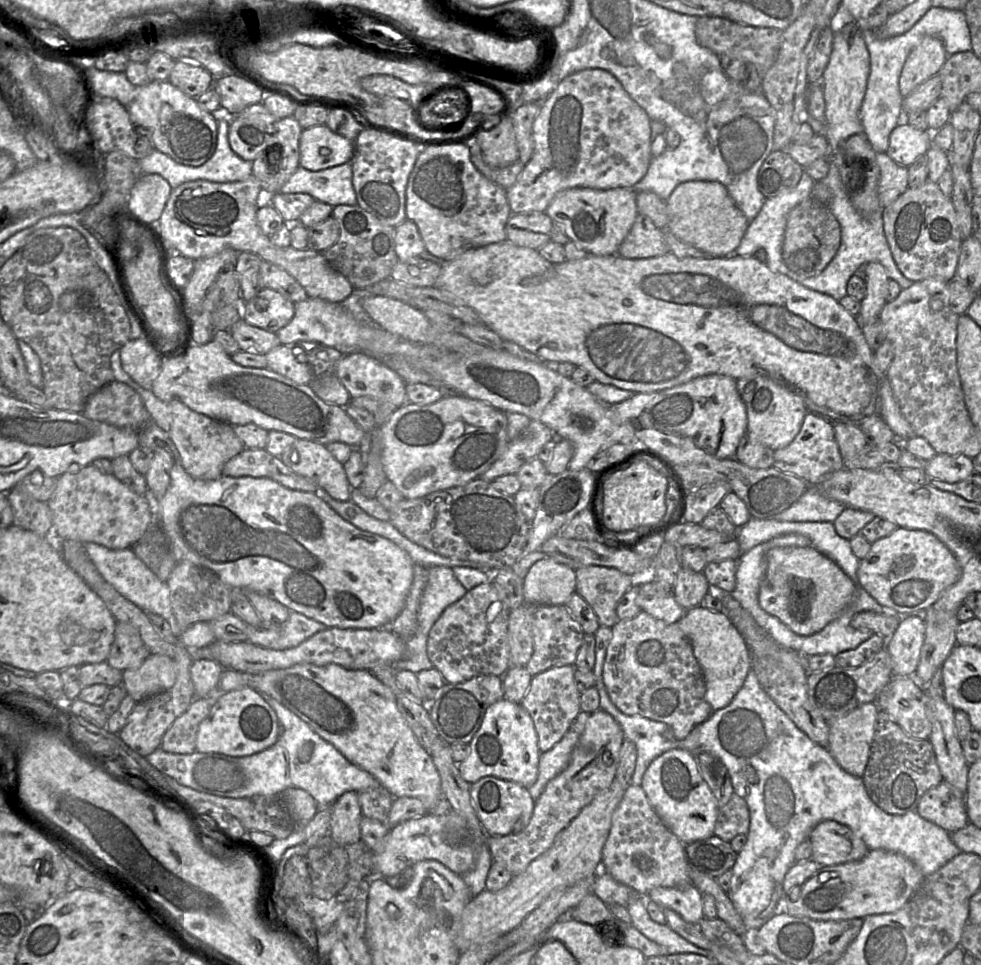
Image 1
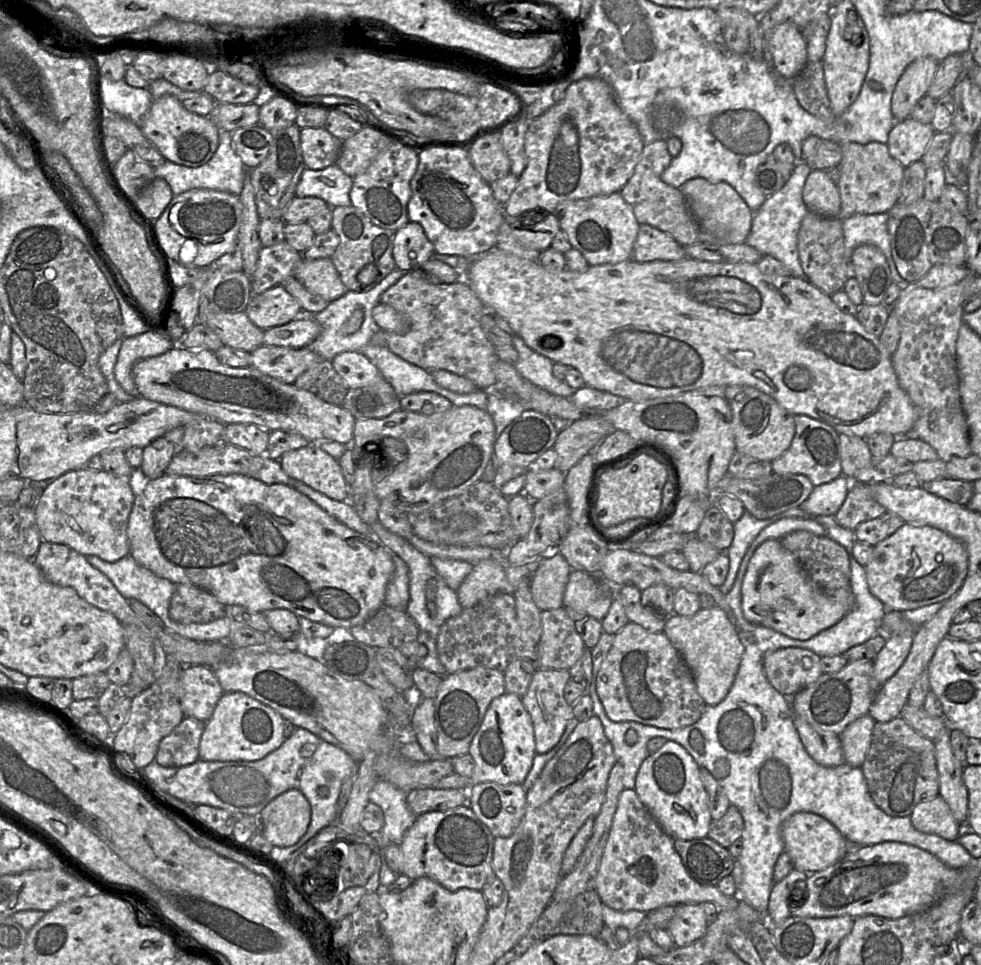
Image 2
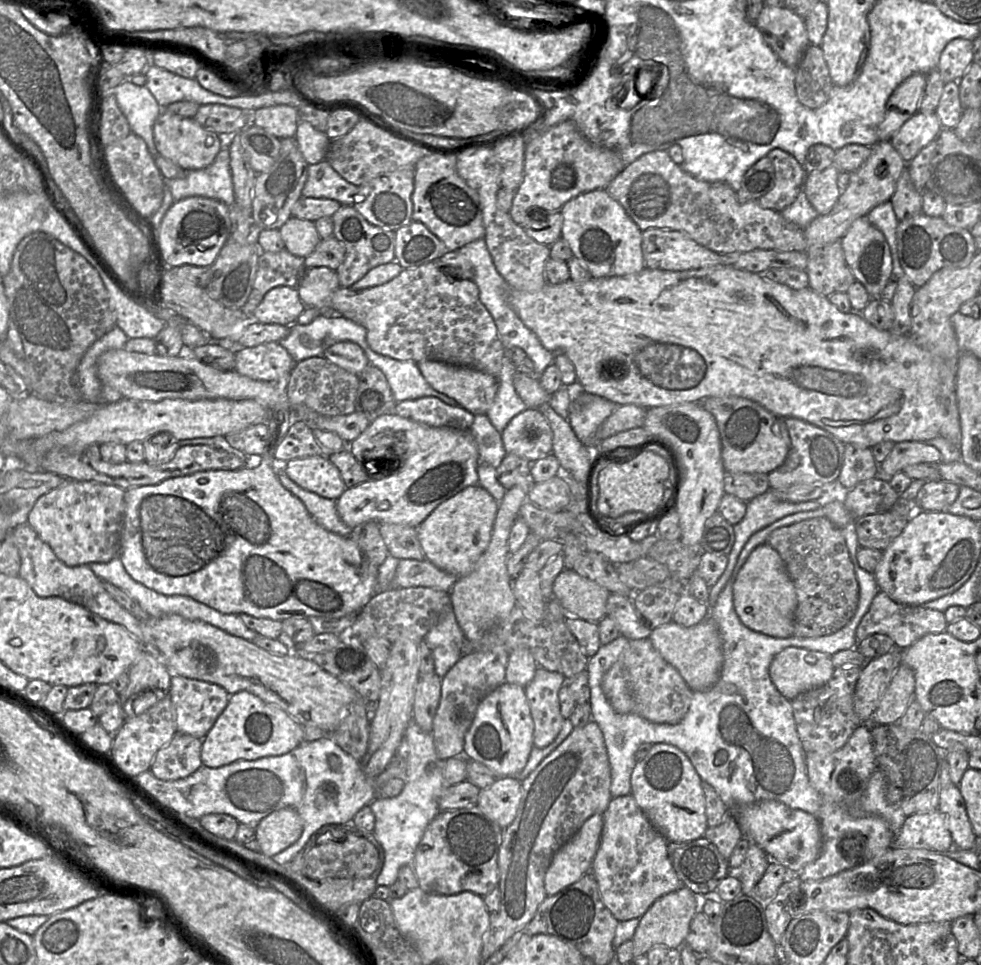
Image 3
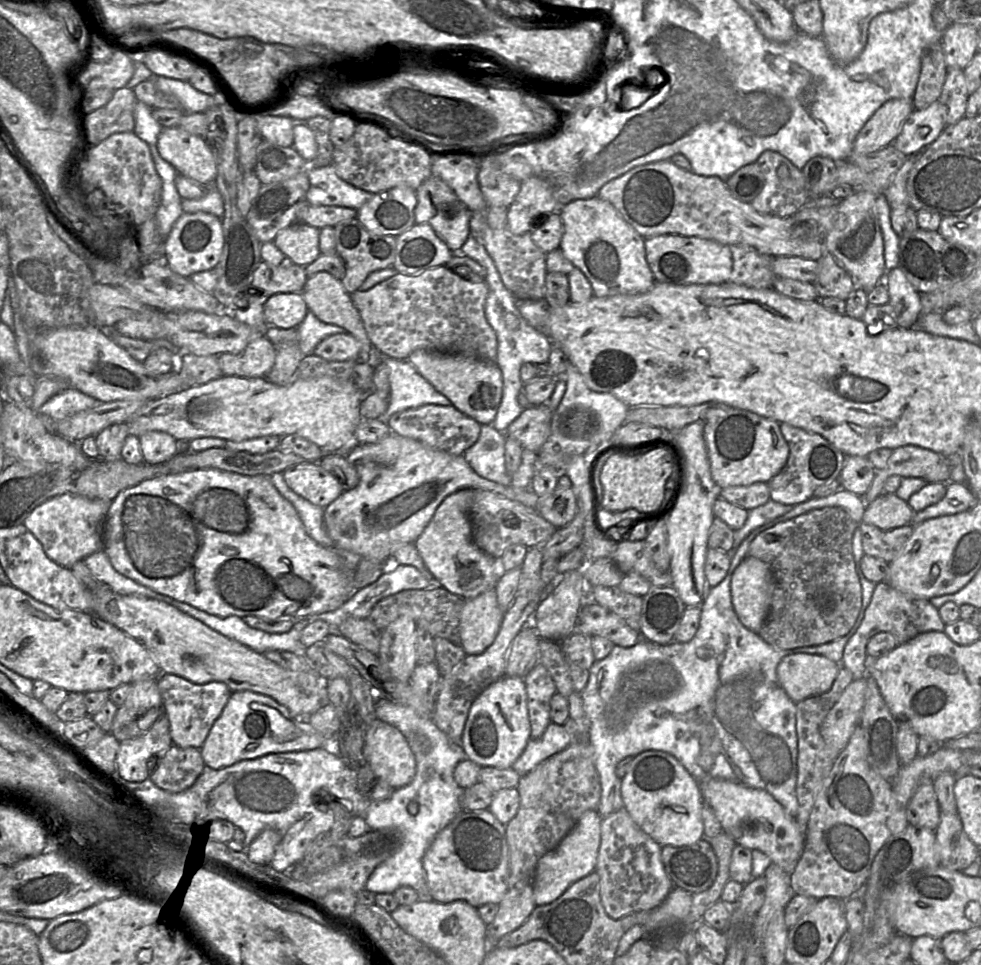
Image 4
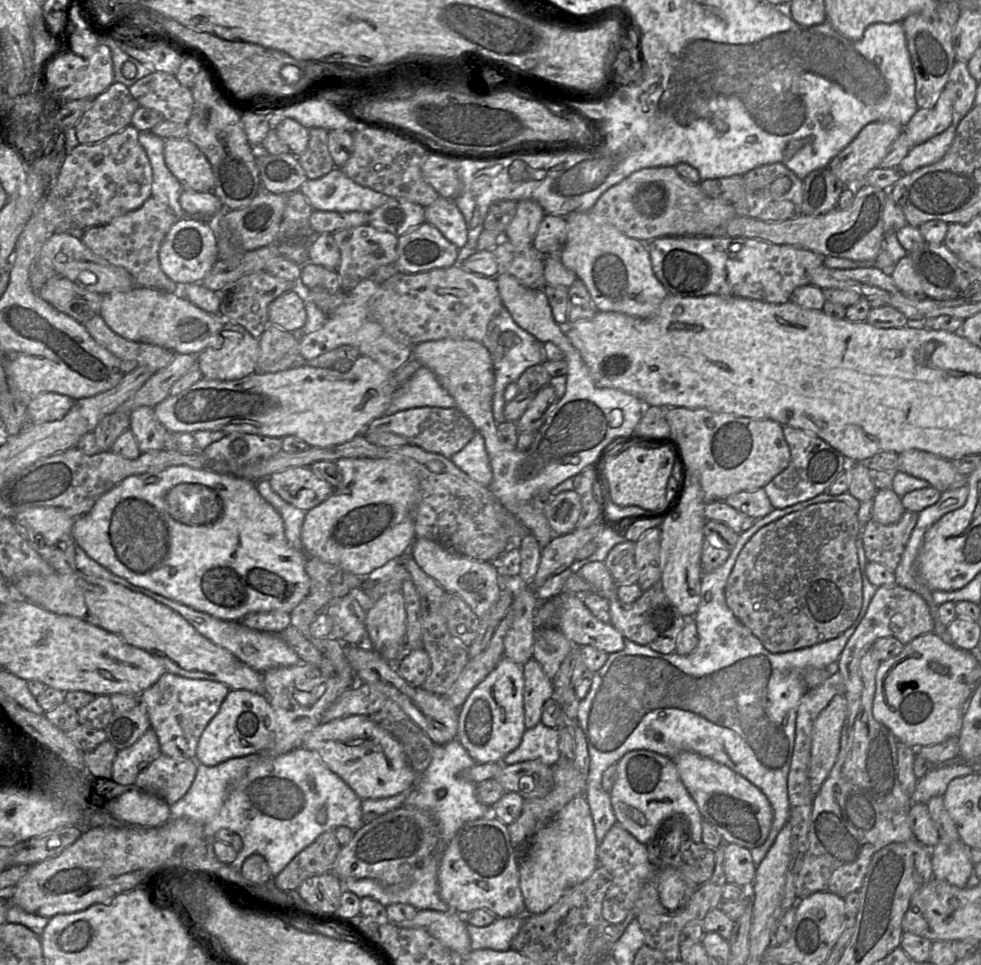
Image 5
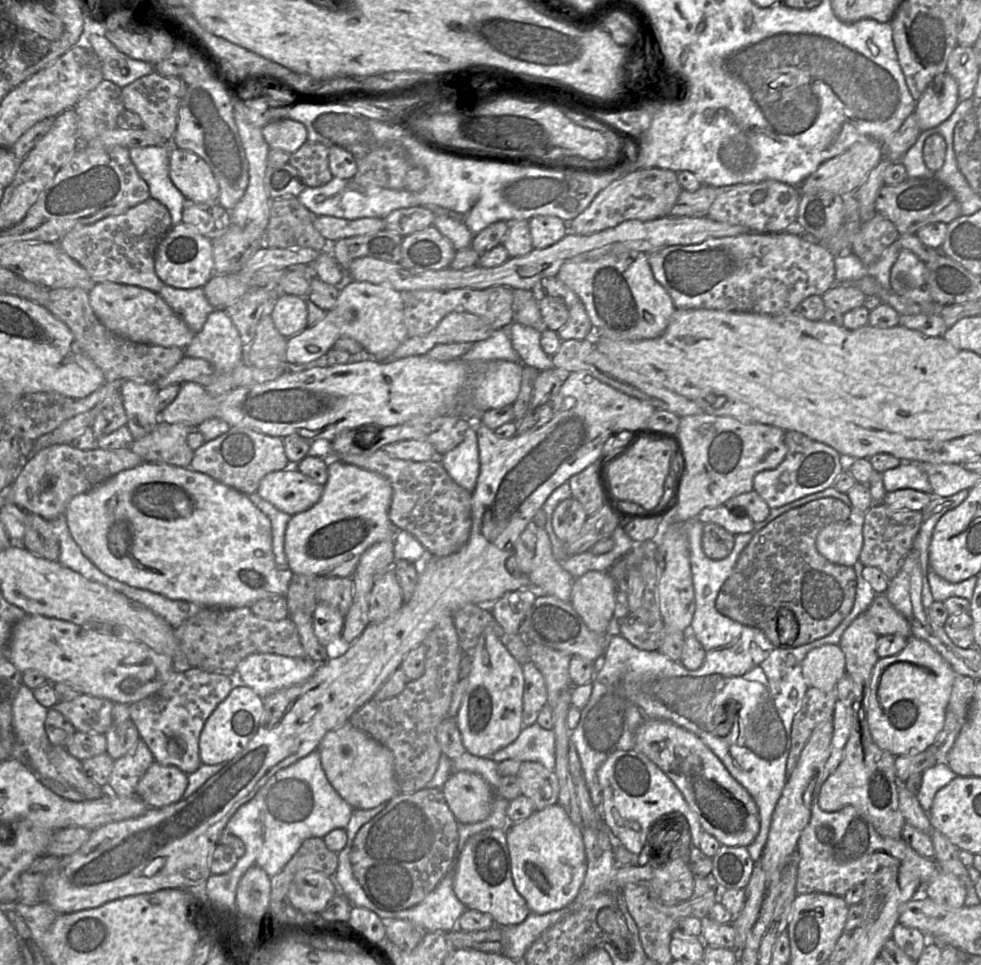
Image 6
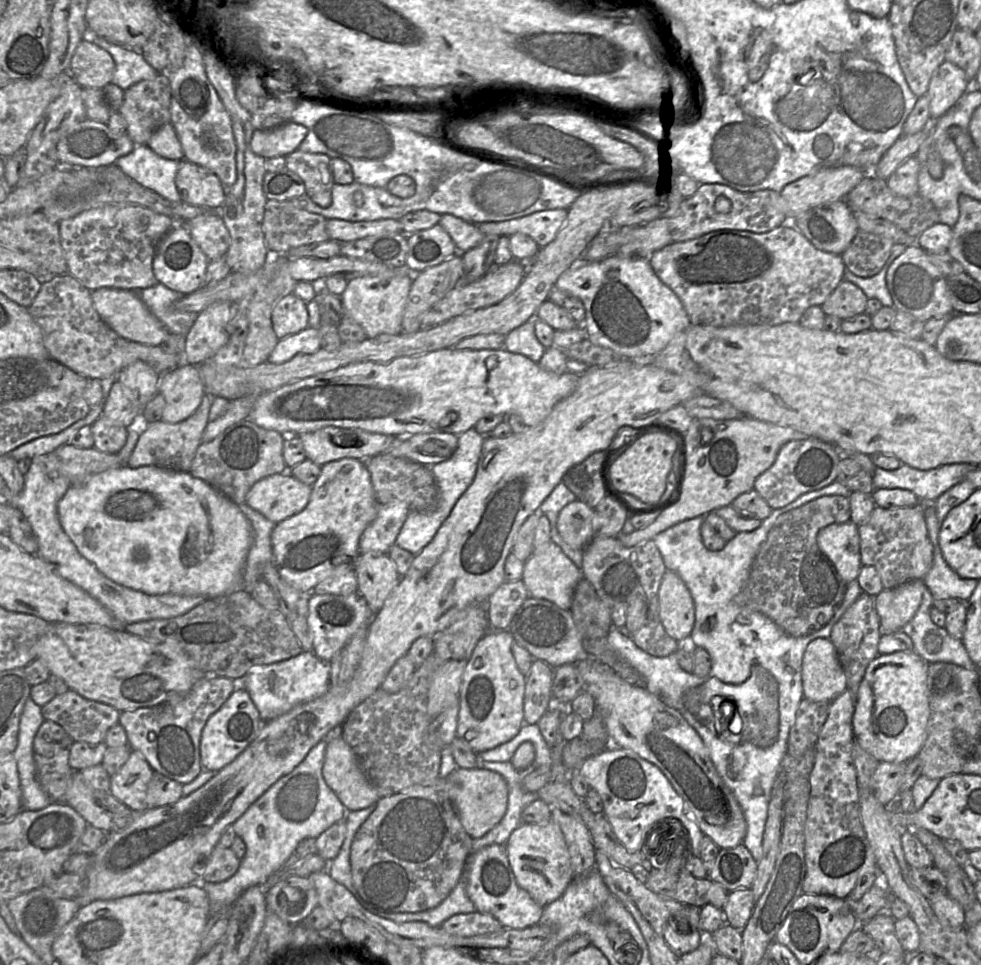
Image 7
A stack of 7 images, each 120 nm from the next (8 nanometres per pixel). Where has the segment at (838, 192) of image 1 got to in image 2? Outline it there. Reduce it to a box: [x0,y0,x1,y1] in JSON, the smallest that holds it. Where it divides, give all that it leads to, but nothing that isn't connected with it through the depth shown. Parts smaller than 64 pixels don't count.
[842,213,909,289]

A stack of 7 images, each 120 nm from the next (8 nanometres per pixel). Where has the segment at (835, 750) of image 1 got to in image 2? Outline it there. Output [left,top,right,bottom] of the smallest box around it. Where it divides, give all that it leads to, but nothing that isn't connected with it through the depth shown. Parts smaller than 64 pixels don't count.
[838,713,875,768]

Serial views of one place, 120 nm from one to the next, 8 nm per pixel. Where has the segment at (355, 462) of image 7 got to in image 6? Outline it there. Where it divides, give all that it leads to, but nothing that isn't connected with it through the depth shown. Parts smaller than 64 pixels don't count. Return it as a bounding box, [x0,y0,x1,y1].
[284,458,397,577]

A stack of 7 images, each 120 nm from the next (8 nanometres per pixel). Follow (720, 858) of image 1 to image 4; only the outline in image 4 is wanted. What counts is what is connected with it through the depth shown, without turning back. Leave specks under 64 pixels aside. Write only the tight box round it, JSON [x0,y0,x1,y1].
[661,839,718,894]

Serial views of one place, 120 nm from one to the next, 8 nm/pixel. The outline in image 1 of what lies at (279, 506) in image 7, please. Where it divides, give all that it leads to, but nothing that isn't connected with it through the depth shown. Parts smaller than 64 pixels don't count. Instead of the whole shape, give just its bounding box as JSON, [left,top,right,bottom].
[281,439,351,501]

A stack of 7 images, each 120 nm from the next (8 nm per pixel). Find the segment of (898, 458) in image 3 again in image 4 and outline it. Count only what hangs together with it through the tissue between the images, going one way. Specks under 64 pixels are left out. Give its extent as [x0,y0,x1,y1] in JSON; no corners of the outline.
[861,445,942,505]

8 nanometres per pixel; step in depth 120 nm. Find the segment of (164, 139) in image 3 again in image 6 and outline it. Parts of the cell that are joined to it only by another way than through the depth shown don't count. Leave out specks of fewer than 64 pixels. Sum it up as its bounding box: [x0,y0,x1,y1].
[169,146,219,203]

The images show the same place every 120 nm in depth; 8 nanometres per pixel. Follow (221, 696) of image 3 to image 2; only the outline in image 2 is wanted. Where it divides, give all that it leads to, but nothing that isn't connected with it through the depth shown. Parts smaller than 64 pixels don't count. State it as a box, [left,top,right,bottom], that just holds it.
[181,665,224,722]

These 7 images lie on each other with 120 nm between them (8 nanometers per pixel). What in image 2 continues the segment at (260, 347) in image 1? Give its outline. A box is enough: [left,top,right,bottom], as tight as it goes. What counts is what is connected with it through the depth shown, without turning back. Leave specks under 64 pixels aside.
[204,312,264,353]

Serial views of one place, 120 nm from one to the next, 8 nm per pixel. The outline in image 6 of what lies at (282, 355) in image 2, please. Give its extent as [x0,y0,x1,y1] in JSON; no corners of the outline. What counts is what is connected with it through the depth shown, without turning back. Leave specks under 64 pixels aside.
[184,308,245,396]

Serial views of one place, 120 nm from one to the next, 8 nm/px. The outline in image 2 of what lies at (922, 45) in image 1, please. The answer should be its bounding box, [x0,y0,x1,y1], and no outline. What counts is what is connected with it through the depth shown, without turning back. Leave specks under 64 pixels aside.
[891,57,939,122]

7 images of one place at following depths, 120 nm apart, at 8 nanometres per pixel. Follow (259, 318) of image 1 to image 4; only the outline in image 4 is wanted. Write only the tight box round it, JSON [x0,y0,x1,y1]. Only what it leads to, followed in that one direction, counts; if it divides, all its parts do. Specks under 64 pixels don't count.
[263,293,309,328]

